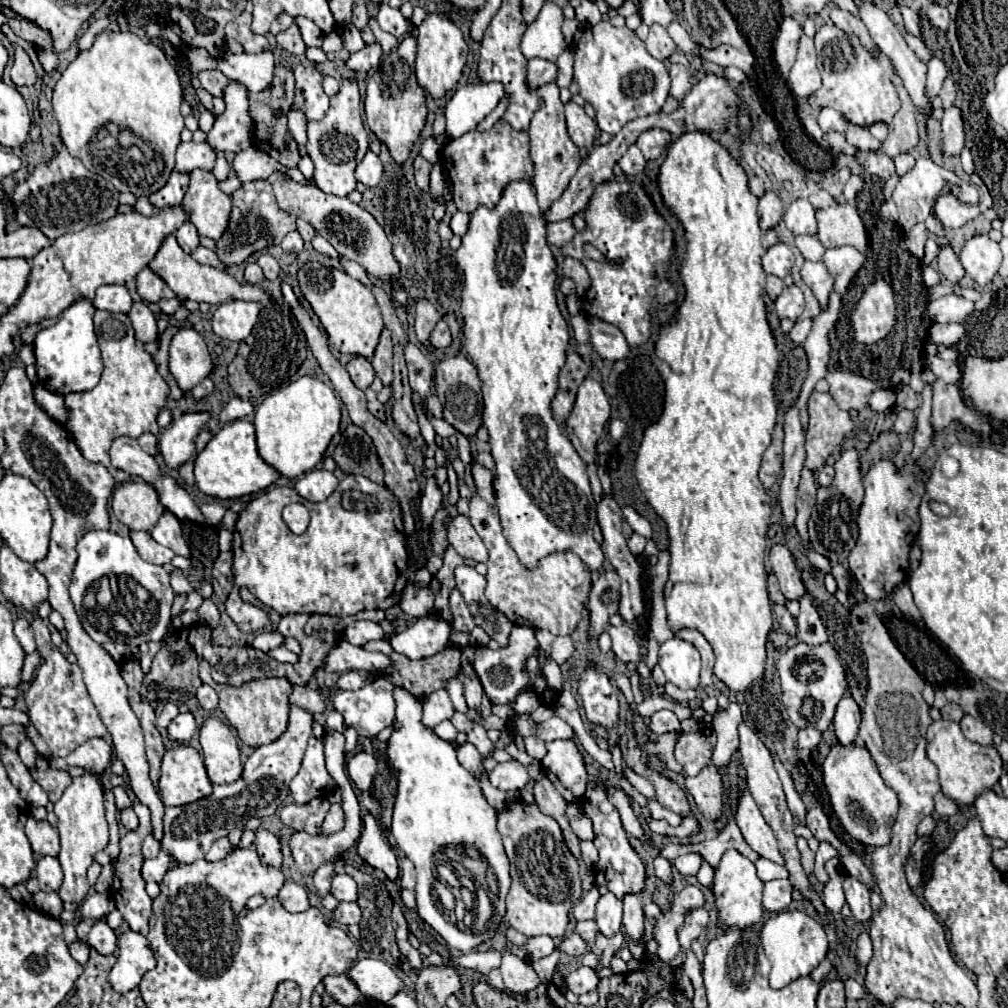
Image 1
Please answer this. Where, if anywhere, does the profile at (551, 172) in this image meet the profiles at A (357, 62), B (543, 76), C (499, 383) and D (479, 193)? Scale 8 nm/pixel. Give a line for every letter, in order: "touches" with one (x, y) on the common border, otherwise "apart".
A: apart
B: touches (546, 84)
C: touches (536, 196)
D: touches (529, 155)

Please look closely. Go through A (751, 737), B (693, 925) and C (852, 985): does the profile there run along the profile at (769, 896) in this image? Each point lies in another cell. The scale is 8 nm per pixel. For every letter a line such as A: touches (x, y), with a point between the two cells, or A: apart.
A: touches (791, 882)
B: apart
C: apart

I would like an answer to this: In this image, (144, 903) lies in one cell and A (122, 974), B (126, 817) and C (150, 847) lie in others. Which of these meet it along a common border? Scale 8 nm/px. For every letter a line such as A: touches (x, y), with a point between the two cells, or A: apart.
A: touches (138, 933)
B: touches (136, 817)
C: touches (141, 846)

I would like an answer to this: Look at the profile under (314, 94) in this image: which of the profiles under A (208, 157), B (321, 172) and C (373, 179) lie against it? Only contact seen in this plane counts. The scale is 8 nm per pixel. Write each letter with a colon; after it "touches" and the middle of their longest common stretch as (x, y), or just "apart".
A: apart
B: touches (326, 112)
C: apart

